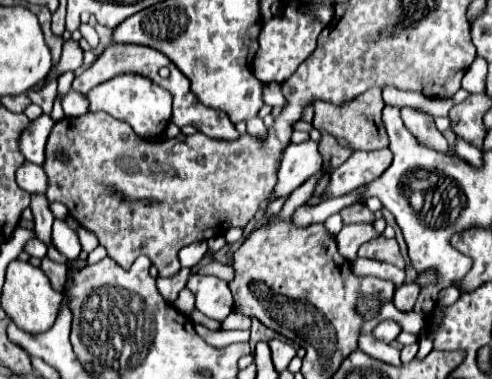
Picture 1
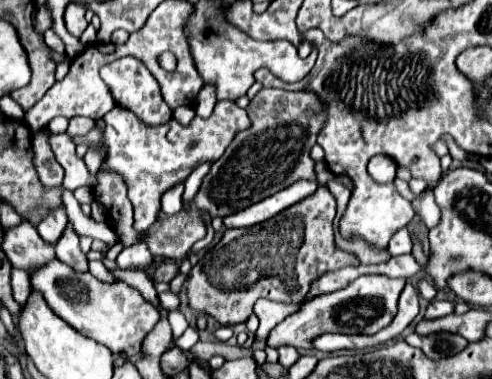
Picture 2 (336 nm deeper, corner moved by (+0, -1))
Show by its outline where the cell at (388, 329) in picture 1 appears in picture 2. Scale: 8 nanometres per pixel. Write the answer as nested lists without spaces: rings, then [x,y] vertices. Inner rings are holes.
[[[432,301],[426,307],[426,315],[424,319],[438,319],[444,315],[450,315],[454,311],[454,301]]]

